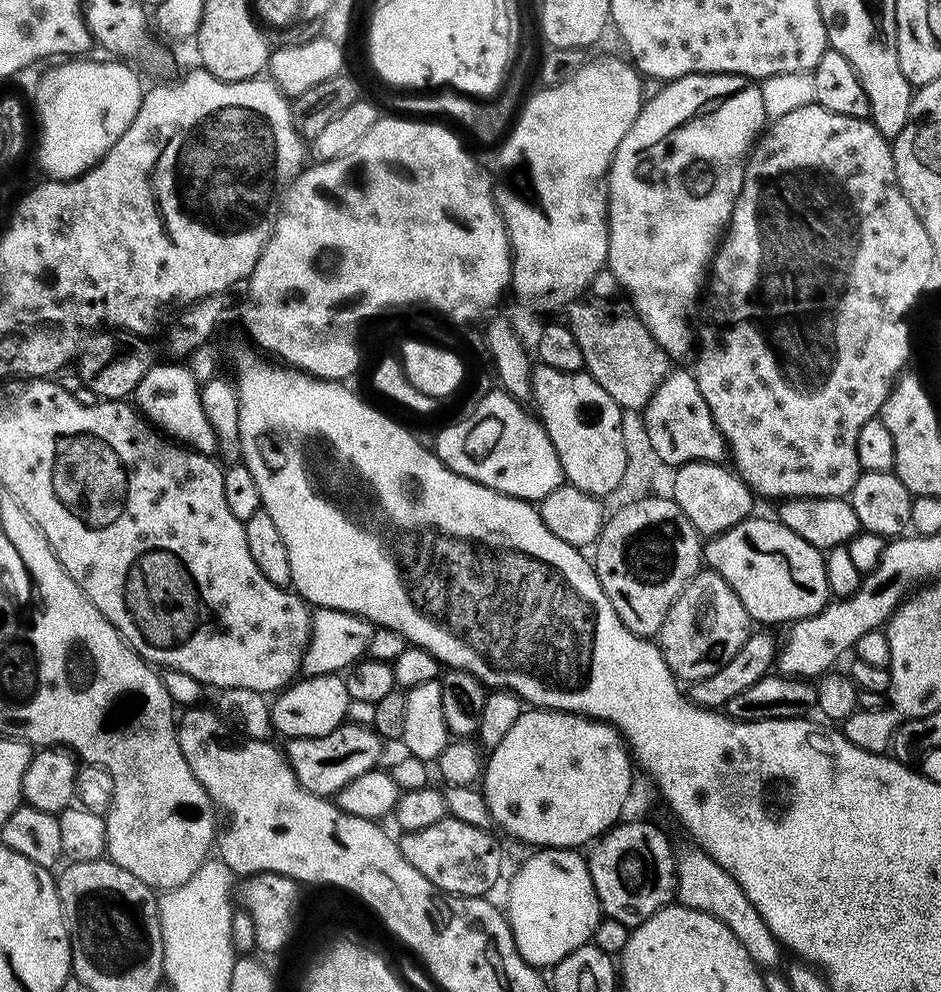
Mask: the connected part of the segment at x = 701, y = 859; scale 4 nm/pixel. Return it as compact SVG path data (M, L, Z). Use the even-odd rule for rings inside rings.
M699 850L683 854L677 859L676 898L686 908L710 914L718 918L743 944L757 967L770 970L777 967L782 946L772 931L766 926L765 919L755 909L738 882L726 870L722 870L708 855Z

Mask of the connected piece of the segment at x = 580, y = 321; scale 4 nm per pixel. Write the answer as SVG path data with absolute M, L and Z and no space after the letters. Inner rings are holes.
M602 270L592 280L590 295L581 299L571 309L573 312L570 327L574 338L578 338L578 346L582 346L584 367L598 382L598 386L602 386L602 390L606 390L606 394L610 394L610 398L614 398L614 402L622 410L629 410L628 408L642 410L647 406L654 390L658 390L658 386L667 378L670 361L666 350L662 346L658 346L654 334L644 323L643 316L636 311L631 299L625 298L621 292L620 281L617 280L614 273L611 270Z

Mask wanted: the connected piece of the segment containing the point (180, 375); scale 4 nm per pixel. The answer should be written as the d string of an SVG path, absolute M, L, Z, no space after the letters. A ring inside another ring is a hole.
M156 362L148 373L137 384L134 391L134 404L142 413L145 420L151 422L163 435L171 438L173 441L179 442L183 447L192 449L193 452L202 452L212 454L217 451L216 436L214 428L210 424L209 418L202 408L200 401L201 385L196 382L196 376L188 368L183 368L183 363L168 362L172 364L161 364Z

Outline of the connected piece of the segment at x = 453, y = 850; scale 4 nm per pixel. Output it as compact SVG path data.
M445 818L434 822L434 826L426 826L426 830L405 832L399 837L398 843L402 850L402 858L422 874L435 888L448 893L449 896L482 896L487 897L488 891L500 880L500 871L504 868L504 856L500 853L500 844L491 836L488 828L470 826L470 822Z

